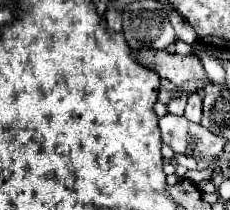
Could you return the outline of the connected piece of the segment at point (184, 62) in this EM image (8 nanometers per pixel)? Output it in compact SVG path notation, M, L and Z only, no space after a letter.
M144 48L136 52L136 60L160 76L158 100L168 104L178 94L194 94L202 90L210 80L196 54L168 54L166 50Z

